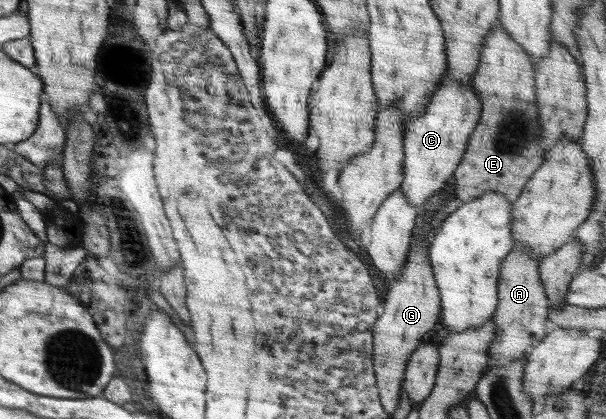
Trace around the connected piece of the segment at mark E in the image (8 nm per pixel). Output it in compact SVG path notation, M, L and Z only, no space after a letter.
M499 20L488 32L471 83L482 101L482 113L479 124L468 138L465 154L454 171L455 194L457 199L465 203L476 200L482 194L497 192L513 203L544 162L547 150L538 122L535 65Z

